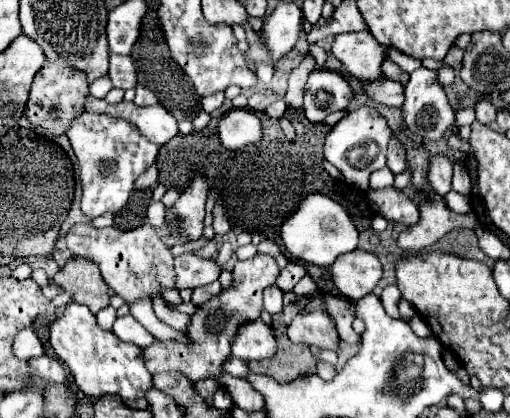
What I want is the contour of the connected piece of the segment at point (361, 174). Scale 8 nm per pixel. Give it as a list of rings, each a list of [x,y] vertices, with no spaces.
[[[358,108],[358,110],[348,112],[328,132],[326,142],[324,142],[324,158],[340,170],[340,174],[350,186],[362,192],[368,192],[370,190],[368,176],[374,170],[380,170],[386,166],[386,146],[388,146],[390,136],[392,136],[390,126],[374,108]]]

